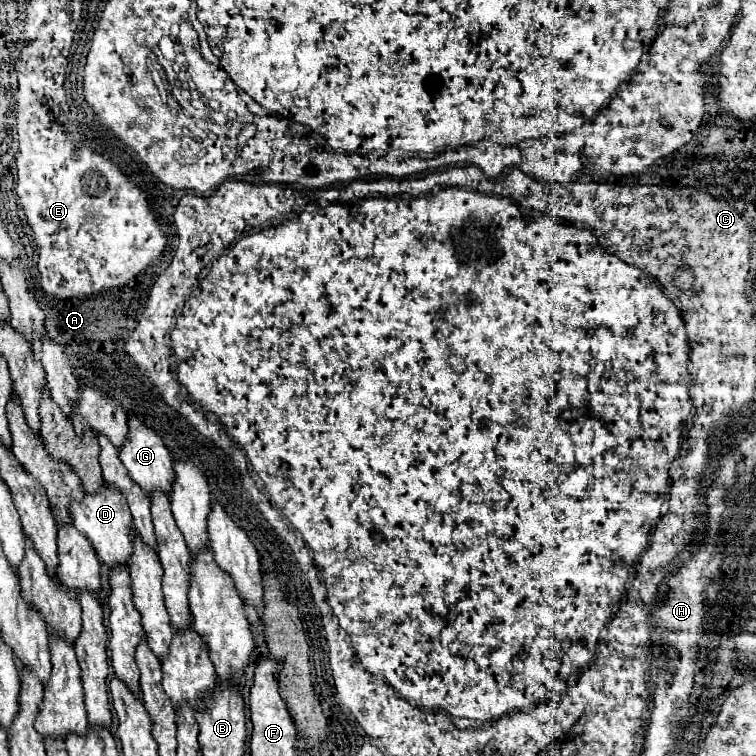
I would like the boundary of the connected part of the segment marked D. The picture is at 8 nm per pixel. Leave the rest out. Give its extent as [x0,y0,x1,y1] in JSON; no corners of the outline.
[71,486,131,568]

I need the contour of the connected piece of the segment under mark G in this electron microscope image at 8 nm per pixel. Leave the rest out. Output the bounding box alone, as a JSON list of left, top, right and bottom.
[121,414,173,494]

